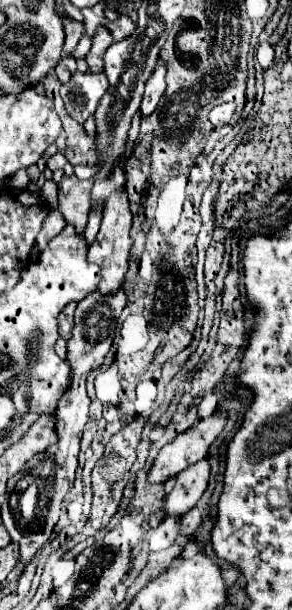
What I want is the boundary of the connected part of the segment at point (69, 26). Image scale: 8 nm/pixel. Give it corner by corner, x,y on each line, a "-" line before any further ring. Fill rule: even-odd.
63,18
63,22
65,22
65,30
67,30
67,38
65,38
63,50
65,50
67,56
71,56
73,50
75,50
75,46
77,46
77,42
79,42
79,38
81,38
83,24
77,22
77,20
69,20
69,18

